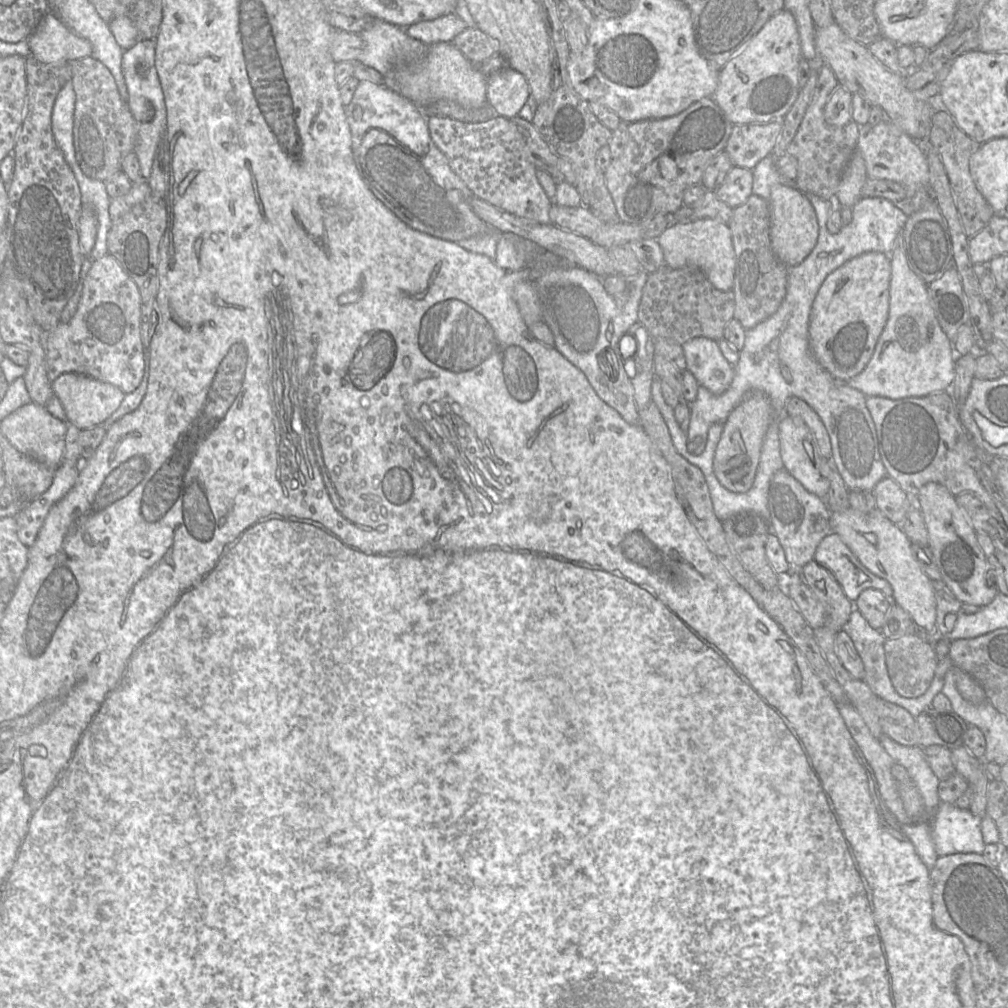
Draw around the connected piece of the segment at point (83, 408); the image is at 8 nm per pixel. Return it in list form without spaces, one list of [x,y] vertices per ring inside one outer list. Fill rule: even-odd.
[[[63,373],[52,382],[54,395],[60,400],[66,421],[79,430],[101,425],[118,409],[125,393],[118,387],[77,373]]]

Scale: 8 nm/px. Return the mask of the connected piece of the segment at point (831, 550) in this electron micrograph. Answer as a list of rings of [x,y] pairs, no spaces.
[[[832,531],[818,544],[814,561],[828,569],[853,603],[866,588],[875,588],[892,599],[890,583],[871,573],[854,556],[840,536]]]

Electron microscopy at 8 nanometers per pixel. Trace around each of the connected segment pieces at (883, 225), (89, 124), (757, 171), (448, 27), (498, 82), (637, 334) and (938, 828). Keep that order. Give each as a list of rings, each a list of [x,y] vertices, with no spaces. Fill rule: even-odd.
[[[813,194],[807,195],[807,197],[815,210],[819,225],[817,243],[803,262],[788,268],[786,295],[779,309],[768,319],[746,330],[745,342],[739,351],[738,362],[734,366],[730,364],[722,354],[718,342],[709,338],[695,337],[681,345],[686,360],[686,370],[695,377],[699,384],[697,397],[689,405],[690,423],[686,433],[687,450],[693,455],[701,454],[706,446],[709,428],[713,424],[723,426],[732,410],[750,390],[764,392],[775,404],[772,405],[774,417],[771,423],[780,420],[787,400],[790,396],[796,396],[804,400],[819,415],[825,425],[830,438],[832,458],[848,490],[873,491],[874,486],[886,476],[886,469],[879,454],[875,424],[866,406],[867,397],[847,382],[832,376],[816,360],[809,344],[810,312],[822,283],[834,270],[863,253],[881,252],[889,256],[896,246],[896,238],[901,234],[908,216],[885,198],[861,197],[852,207],[851,222],[842,227],[838,233],[831,234],[827,229],[827,220],[830,213],[840,207],[834,200],[825,200]],[[783,366],[790,370],[792,382],[787,382],[783,377],[781,373]]]
[[[89,56],[72,63],[71,80],[75,92],[73,119],[73,145],[75,158],[85,176],[102,182],[122,171],[122,160],[134,152],[138,135],[138,121],[129,110],[127,102],[121,98],[114,77],[100,61]]]
[[[773,154],[762,159],[753,169],[752,194],[769,200],[771,189],[775,185],[796,188],[795,182],[782,176],[776,169]]]
[[[451,13],[433,20],[420,21],[405,28],[406,33],[425,45],[451,42],[467,25],[457,15]]]
[[[507,66],[487,76],[487,102],[498,115],[514,118],[530,99],[526,78],[511,67]]]
[[[639,322],[633,324],[619,339],[615,356],[624,361],[624,368],[632,380],[638,411],[652,401],[651,386],[654,380],[654,339]]]
[[[940,802],[934,816],[929,820],[932,824],[931,838],[937,855],[939,857],[955,853],[976,853],[982,855],[986,846],[981,832],[982,819],[973,815],[969,809],[963,810],[954,804]]]

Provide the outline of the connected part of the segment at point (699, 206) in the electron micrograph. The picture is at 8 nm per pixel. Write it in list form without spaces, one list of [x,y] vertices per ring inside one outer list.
[[[707,190],[695,205],[682,206],[674,215],[677,222],[712,219],[728,224],[732,212],[733,209],[717,198],[715,190]]]

